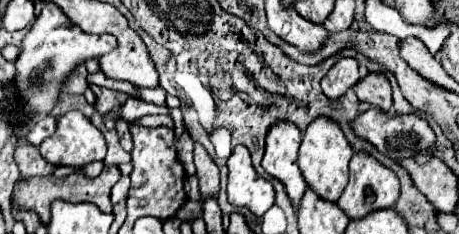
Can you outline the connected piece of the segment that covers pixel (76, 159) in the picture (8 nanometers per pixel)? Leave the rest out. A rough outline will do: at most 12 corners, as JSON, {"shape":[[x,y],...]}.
{"shape":[[79,111],[57,119],[39,153],[55,167],[103,161],[103,133]]}

